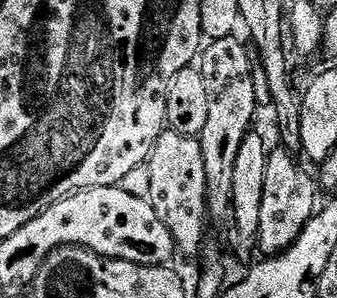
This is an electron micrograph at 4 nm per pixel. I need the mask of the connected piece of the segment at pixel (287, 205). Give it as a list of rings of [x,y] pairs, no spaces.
[[[276,148],[275,151],[272,149],[266,157],[257,248],[269,258],[280,255],[297,241],[317,210],[315,186],[294,162],[294,157],[282,148]]]

